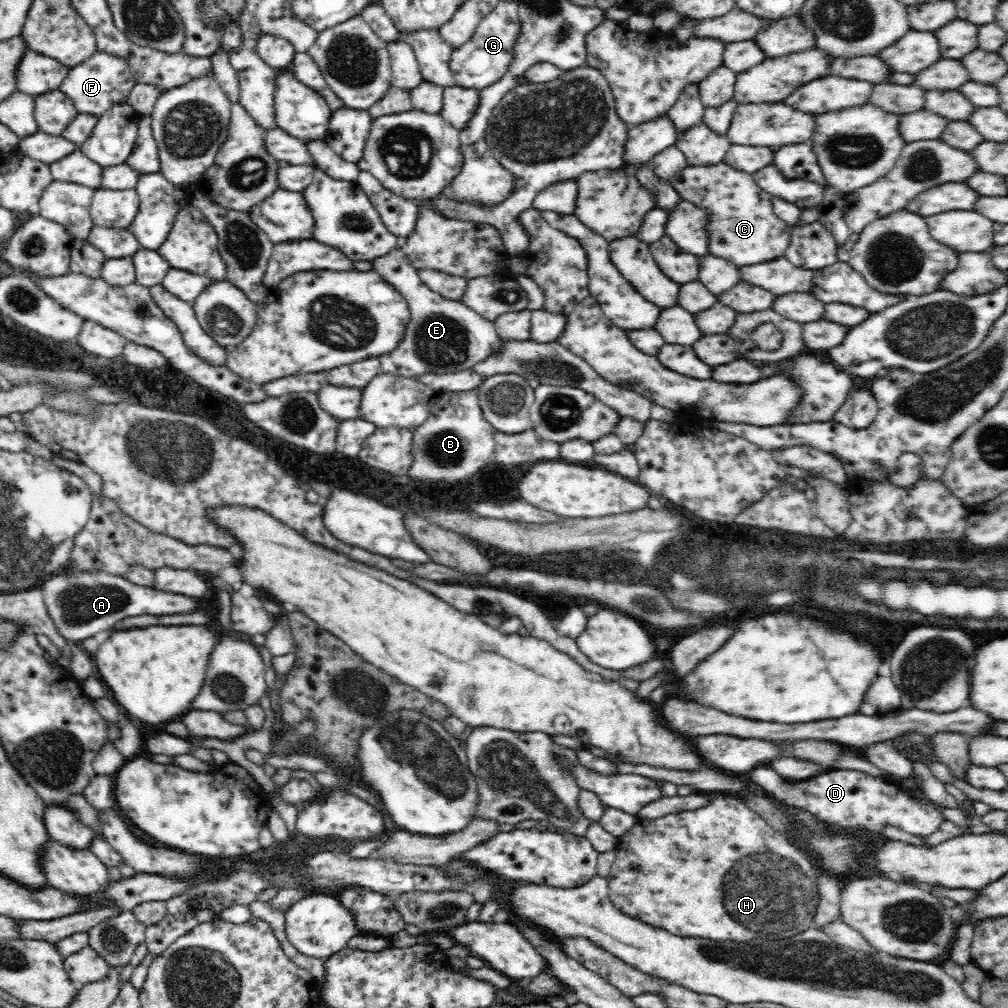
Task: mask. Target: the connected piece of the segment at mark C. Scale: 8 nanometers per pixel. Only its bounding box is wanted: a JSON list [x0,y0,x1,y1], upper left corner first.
[671,163,791,267]

